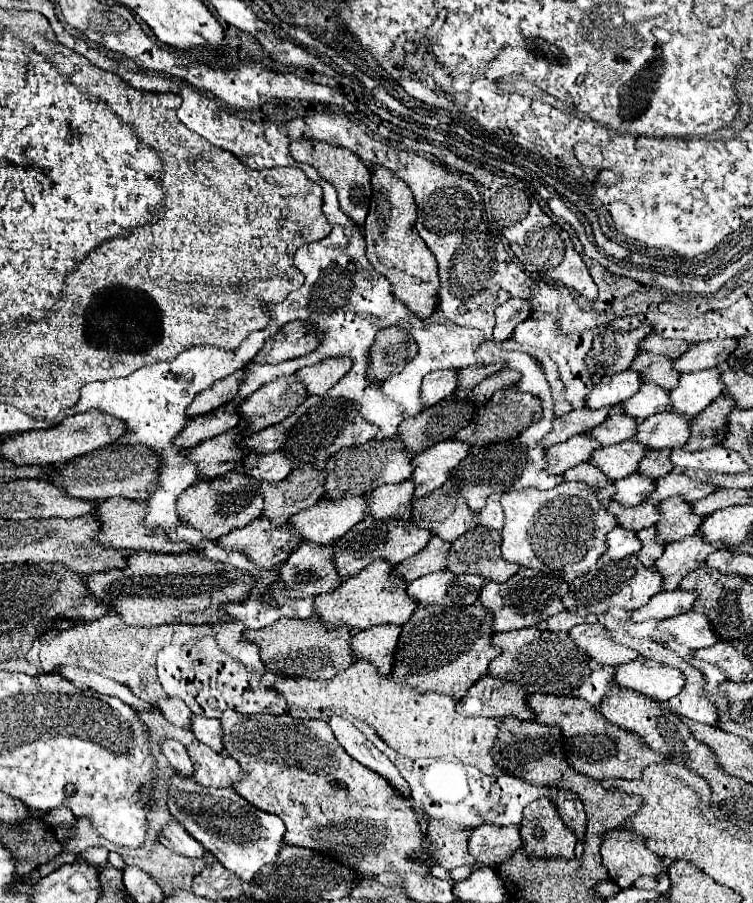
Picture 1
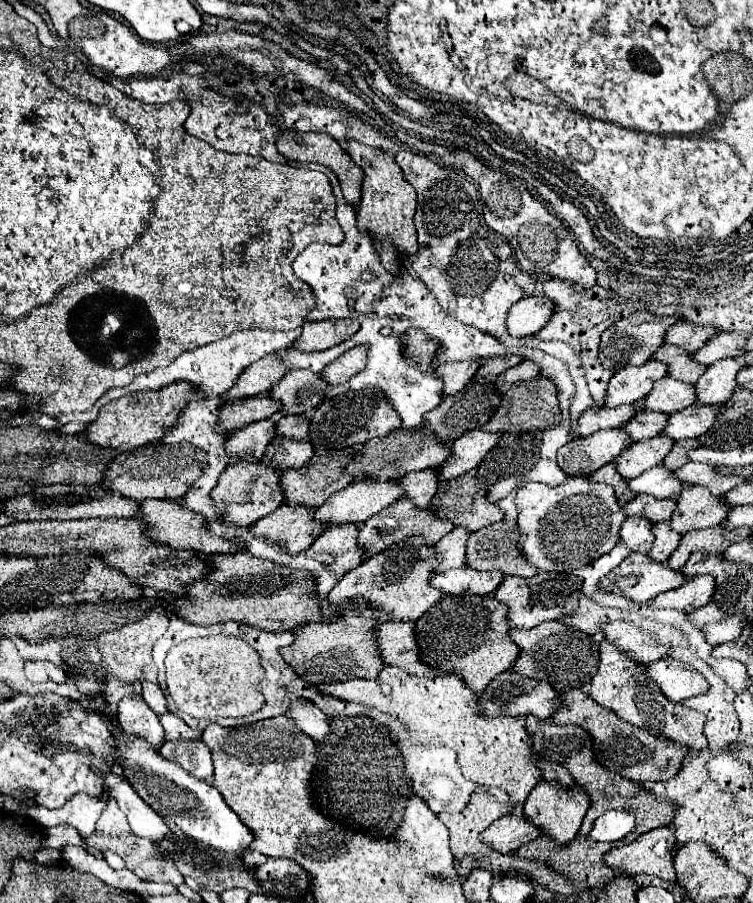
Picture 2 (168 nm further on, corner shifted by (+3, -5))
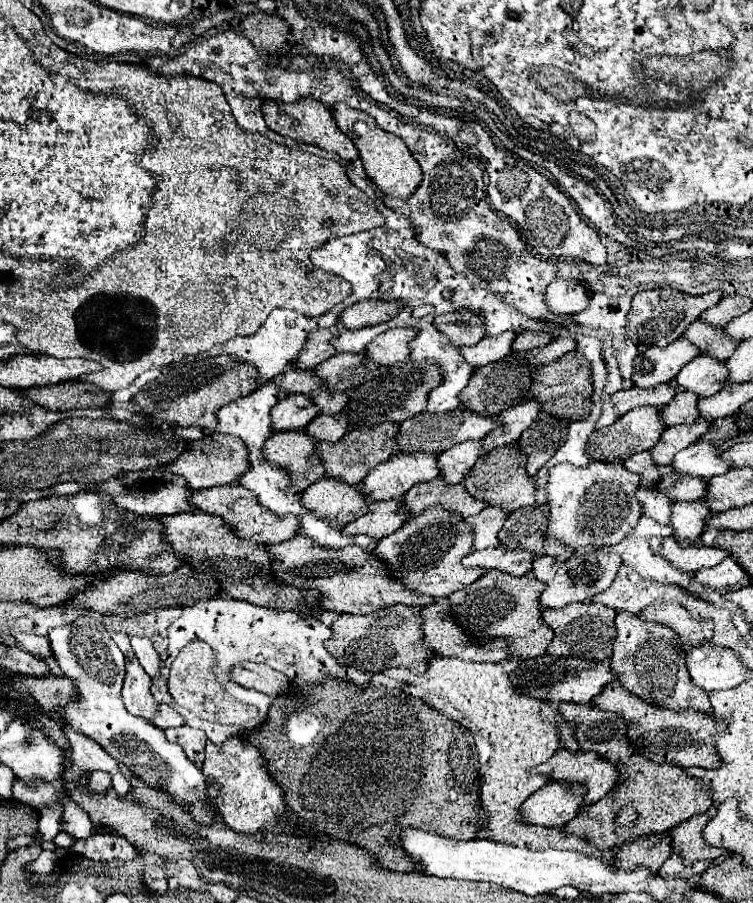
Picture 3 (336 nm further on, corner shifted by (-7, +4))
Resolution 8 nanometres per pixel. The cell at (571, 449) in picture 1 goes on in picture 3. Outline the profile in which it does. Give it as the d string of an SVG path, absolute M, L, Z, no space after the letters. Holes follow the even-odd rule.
M644 406L644 408L634 408L632 412L620 416L612 426L594 430L588 436L588 456L590 460L598 460L598 462L620 462L626 460L628 456L632 456L634 452L642 452L642 450L650 450L660 434L662 434L664 426L660 422L660 412L654 406Z

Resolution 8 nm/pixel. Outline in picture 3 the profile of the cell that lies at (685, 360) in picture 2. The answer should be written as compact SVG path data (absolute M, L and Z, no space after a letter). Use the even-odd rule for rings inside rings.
M692 322L686 332L684 338L688 338L688 342L692 342L700 354L712 354L712 358L726 362L736 348L736 342L730 340L722 328L712 328L706 322Z

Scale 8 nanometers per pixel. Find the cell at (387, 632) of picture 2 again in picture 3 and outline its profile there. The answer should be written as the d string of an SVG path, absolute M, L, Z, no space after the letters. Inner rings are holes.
M446 598L436 600L430 606L424 606L420 610L420 616L424 620L422 624L422 642L434 650L438 656L448 656L448 658L458 658L466 662L506 662L508 660L508 648L504 640L492 640L492 642L472 642L464 630L456 624L452 612L450 612L450 602Z

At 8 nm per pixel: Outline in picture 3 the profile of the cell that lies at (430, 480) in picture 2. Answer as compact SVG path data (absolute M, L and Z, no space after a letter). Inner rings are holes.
M468 440L468 442L452 446L450 450L438 454L440 476L448 484L460 484L466 472L472 468L472 464L478 460L478 456L482 456L478 440Z

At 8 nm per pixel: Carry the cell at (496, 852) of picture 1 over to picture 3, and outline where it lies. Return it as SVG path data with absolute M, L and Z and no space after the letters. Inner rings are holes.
M550 782L520 806L522 822L548 828L564 826L580 812L582 796L584 790L580 786Z

